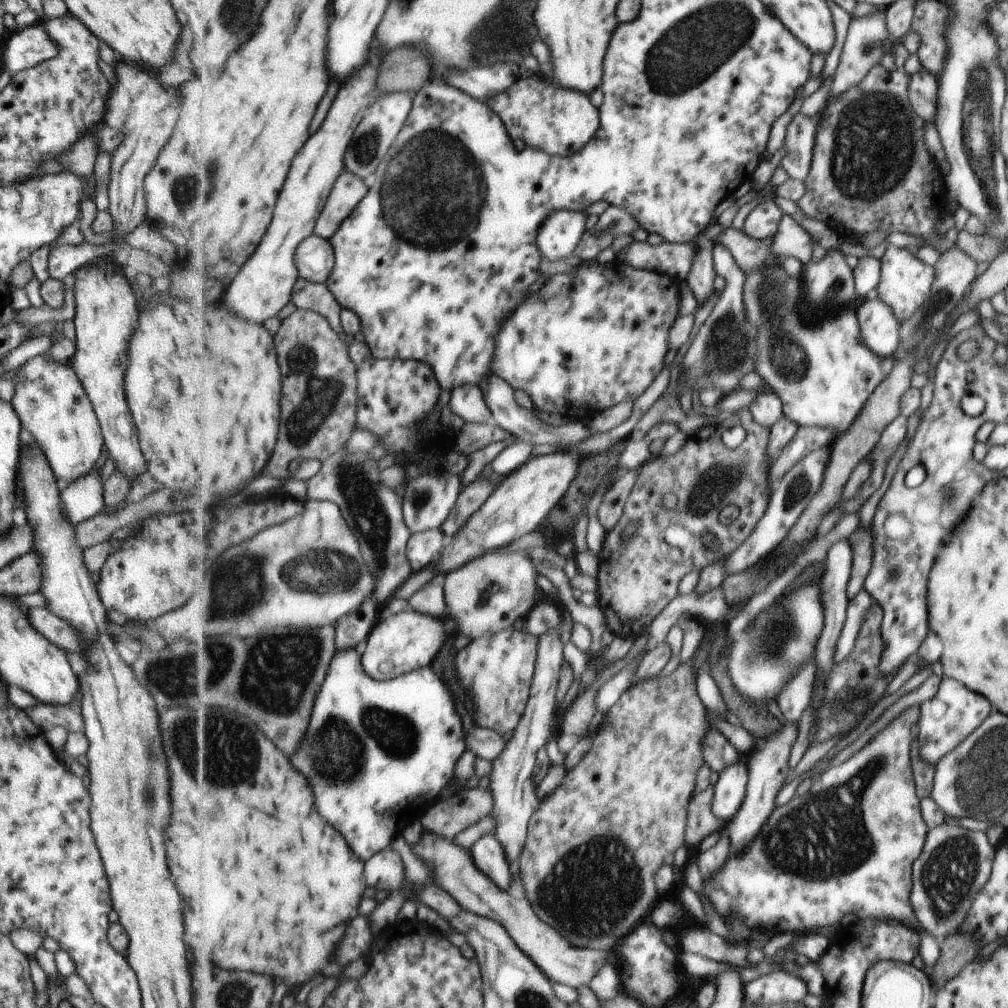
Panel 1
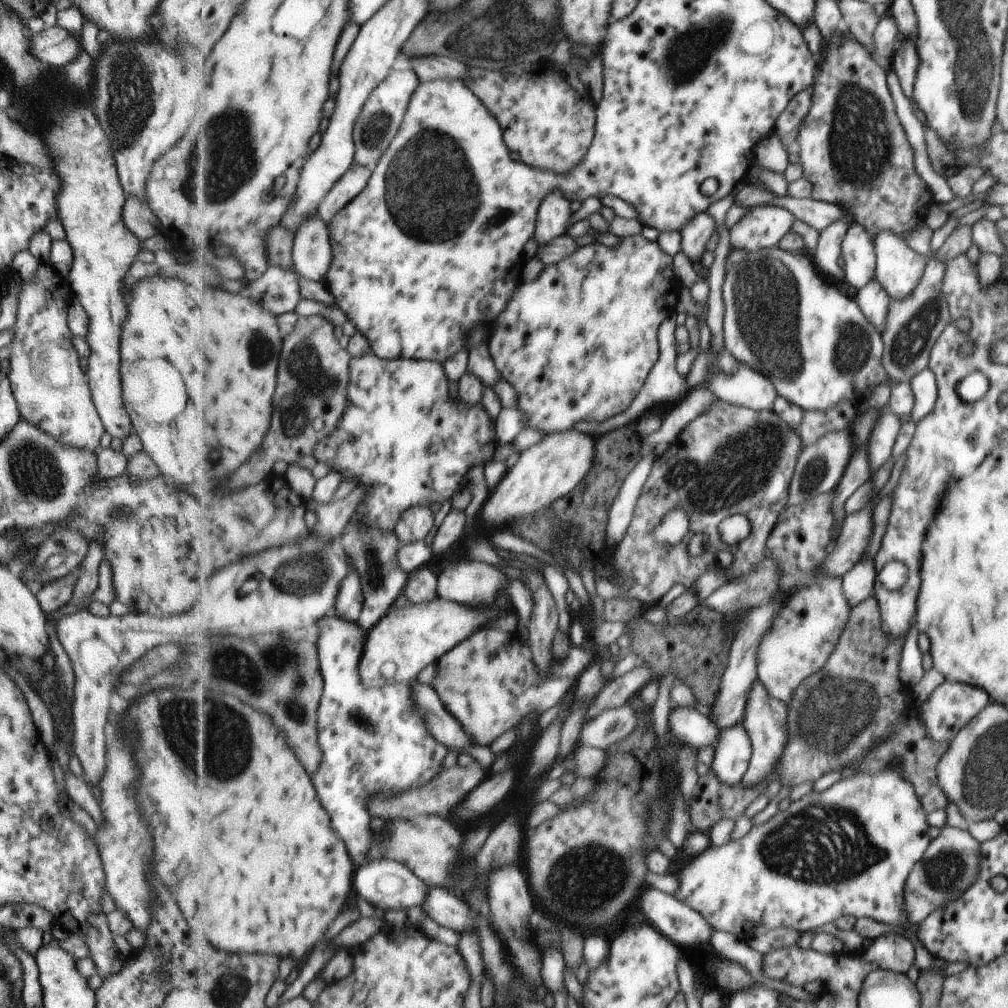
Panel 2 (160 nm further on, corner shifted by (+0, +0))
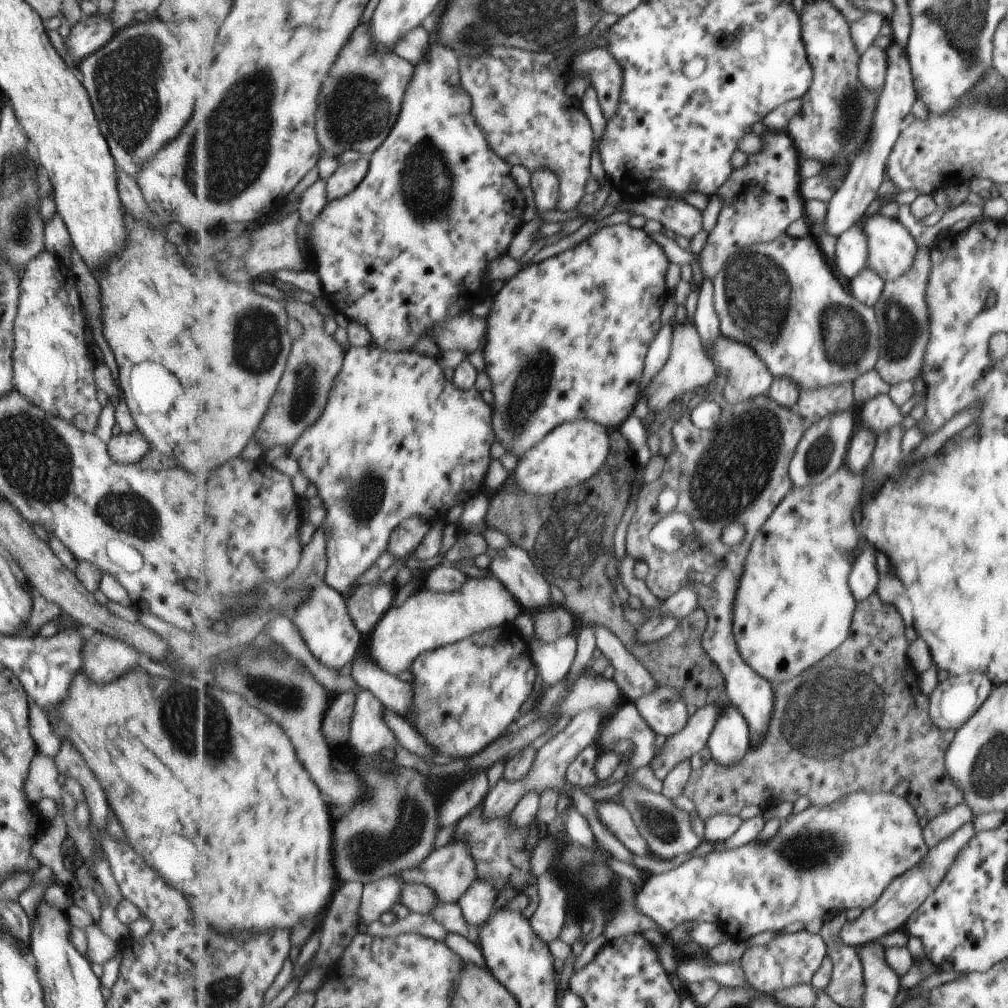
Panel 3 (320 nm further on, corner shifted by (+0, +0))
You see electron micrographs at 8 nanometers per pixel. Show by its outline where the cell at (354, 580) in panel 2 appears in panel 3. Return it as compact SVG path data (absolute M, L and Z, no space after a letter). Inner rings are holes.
M376 345L369 347L353 347L346 351L346 357L344 360L344 366L341 367L339 374L336 374L333 379L332 390L330 391L329 400L325 410L321 413L320 419L316 420L315 424L312 424L307 428L306 431L303 431L300 438L297 439L297 442L293 444L290 448L287 448L287 454L289 457L293 458L298 464L299 472L306 475L306 477L314 484L317 485L318 488L318 496L321 498L323 502L323 506L326 511L326 517L322 521L322 526L324 527L324 532L326 533L326 555L328 556L328 567L326 568L326 578L325 582L329 583L333 588L336 588L340 593L344 596L349 594L351 590L353 590L356 582L360 579L361 575L364 575L376 562L388 552L387 547L389 544L389 539L391 539L392 532L396 530L397 527L400 526L404 520L412 519L413 517L421 517L427 523L433 523L435 521L439 521L445 517L448 517L450 510L457 506L459 503L466 502L468 497L475 497L479 492L481 492L484 487L484 479L488 475L488 470L490 464L492 463L493 458L491 458L491 446L493 446L493 442L496 441L496 436L494 435L494 428L492 425L493 418L493 406L487 404L485 400L483 400L483 396L481 396L481 392L477 391L474 387L472 389L462 389L459 388L453 380L447 380L447 376L445 376L445 372L443 372L443 366L439 363L439 358L430 358L429 356L421 356L421 354L417 354L417 352L410 351L389 351L384 349L383 347L379 347Z

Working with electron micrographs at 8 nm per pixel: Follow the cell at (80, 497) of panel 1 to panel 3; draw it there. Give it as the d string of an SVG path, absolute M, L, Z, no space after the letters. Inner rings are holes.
M137 429L129 433L111 435L106 442L108 455L118 463L137 463L149 450L149 443Z

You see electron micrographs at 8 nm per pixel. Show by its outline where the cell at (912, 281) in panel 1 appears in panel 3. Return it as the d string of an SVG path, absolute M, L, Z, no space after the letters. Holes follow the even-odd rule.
M876 212L871 215L862 215L859 222L867 245L867 267L876 272L883 281L899 279L905 271L911 270L911 266L915 262L917 244L908 229L899 220Z

